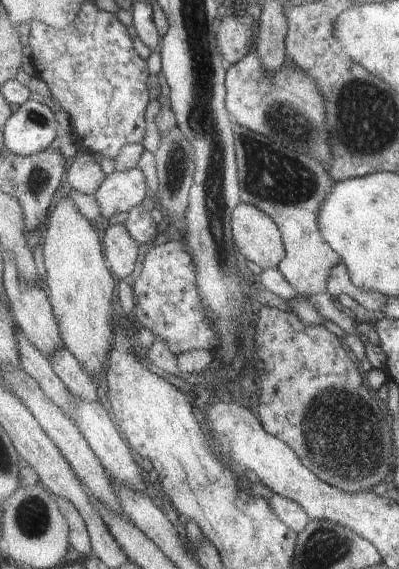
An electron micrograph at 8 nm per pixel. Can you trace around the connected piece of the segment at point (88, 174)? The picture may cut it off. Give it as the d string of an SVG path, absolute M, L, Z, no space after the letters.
M82 152L75 154L75 161L67 171L71 189L88 195L96 194L106 177L100 164L92 159L92 155Z

